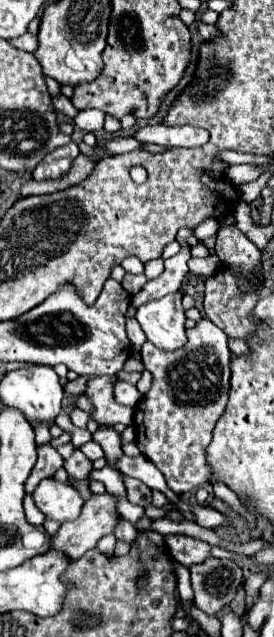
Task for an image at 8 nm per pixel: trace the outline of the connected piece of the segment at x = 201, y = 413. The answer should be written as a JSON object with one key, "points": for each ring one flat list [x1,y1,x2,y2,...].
{"points":[[200,319,192,329,188,329,188,343,182,349,166,353,162,349,142,349,144,367,152,373,154,381,150,391,138,403,138,413,142,421,134,421,136,443,140,451,164,473,168,487,174,493,186,493,206,485,212,477,212,467,208,465,206,447,212,441,214,425,226,409,228,391,230,391,230,359,232,351,228,349,226,333,216,327,210,319]]}

